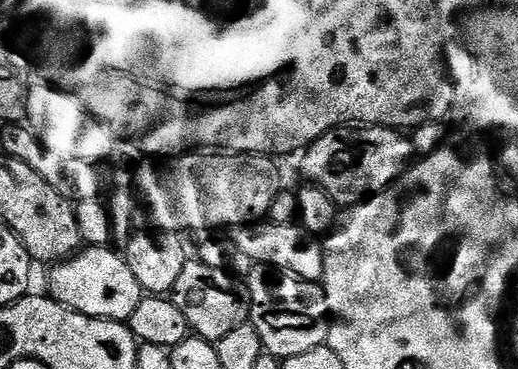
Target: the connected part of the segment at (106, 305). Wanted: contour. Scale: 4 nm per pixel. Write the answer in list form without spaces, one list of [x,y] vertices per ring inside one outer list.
[[[91,245],[73,257],[57,262],[51,268],[54,270],[50,273],[49,296],[80,315],[105,321],[129,322],[132,311],[140,307],[144,294],[125,256],[121,252],[113,253],[112,250],[110,247]]]

